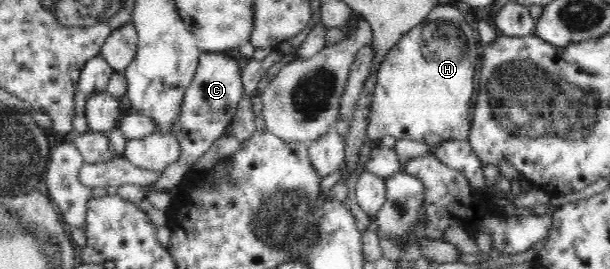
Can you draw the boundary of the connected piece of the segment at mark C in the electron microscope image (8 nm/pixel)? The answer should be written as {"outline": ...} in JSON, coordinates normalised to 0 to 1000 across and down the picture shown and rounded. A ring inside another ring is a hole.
{"outline":[[[330,197],[326,249],[321,253],[313,323],[303,346],[295,435],[282,483],[282,502],[295,524],[297,576],[285,610],[279,610],[264,639],[262,662],[252,684],[256,714],[270,714],[298,680],[316,606],[369,498],[370,472],[387,424],[387,398],[400,349],[395,286],[397,257],[384,216],[362,208],[361,197]]]}

